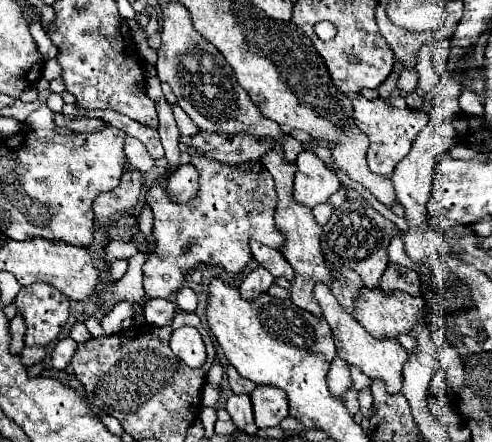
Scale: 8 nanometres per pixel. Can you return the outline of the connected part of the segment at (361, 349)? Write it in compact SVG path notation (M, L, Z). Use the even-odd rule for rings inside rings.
M317 282L313 288L313 296L321 306L323 318L329 322L329 326L333 330L337 356L341 356L347 364L355 364L357 368L361 368L361 372L365 372L369 378L385 380L387 392L401 392L401 384L403 384L401 368L407 362L405 348L397 340L377 340L375 336L367 334L367 330L349 312L345 312L345 308L341 308L341 304L337 304L337 298L329 292L327 284Z

